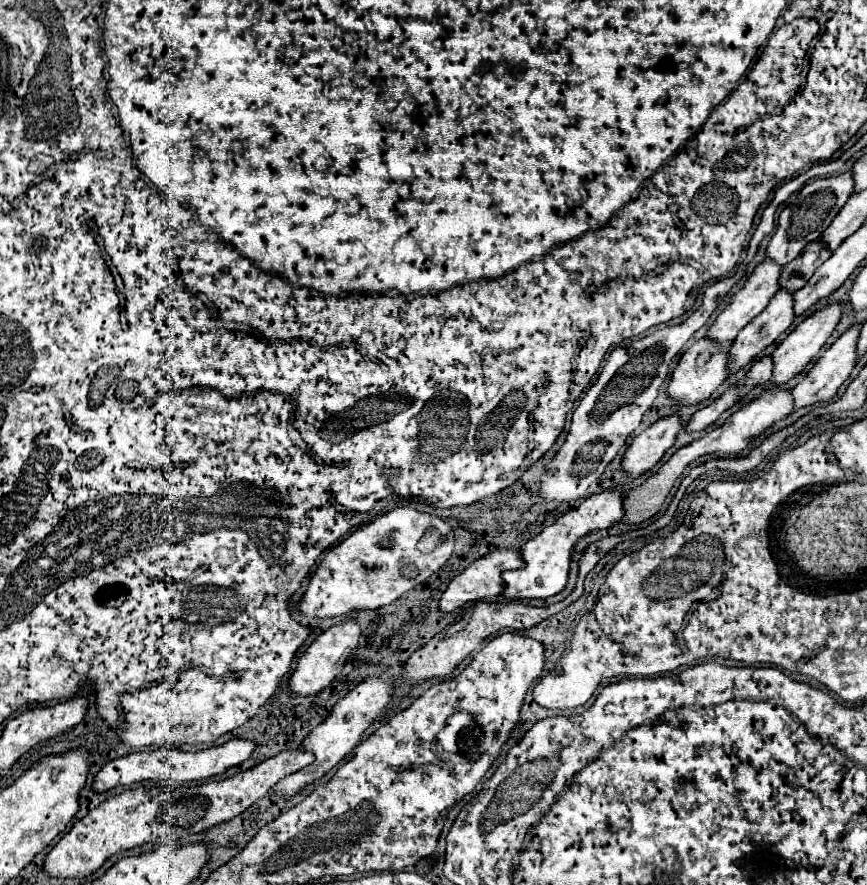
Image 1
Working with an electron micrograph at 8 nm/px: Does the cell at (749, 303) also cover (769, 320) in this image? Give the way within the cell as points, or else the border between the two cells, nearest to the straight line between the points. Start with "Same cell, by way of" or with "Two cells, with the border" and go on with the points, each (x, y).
Two cells, with the border (730, 349), (732, 343), (736, 340), (737, 334), (755, 316), (763, 313), (763, 310), (767, 308), (769, 302), (773, 299), (773, 296), (781, 288)

